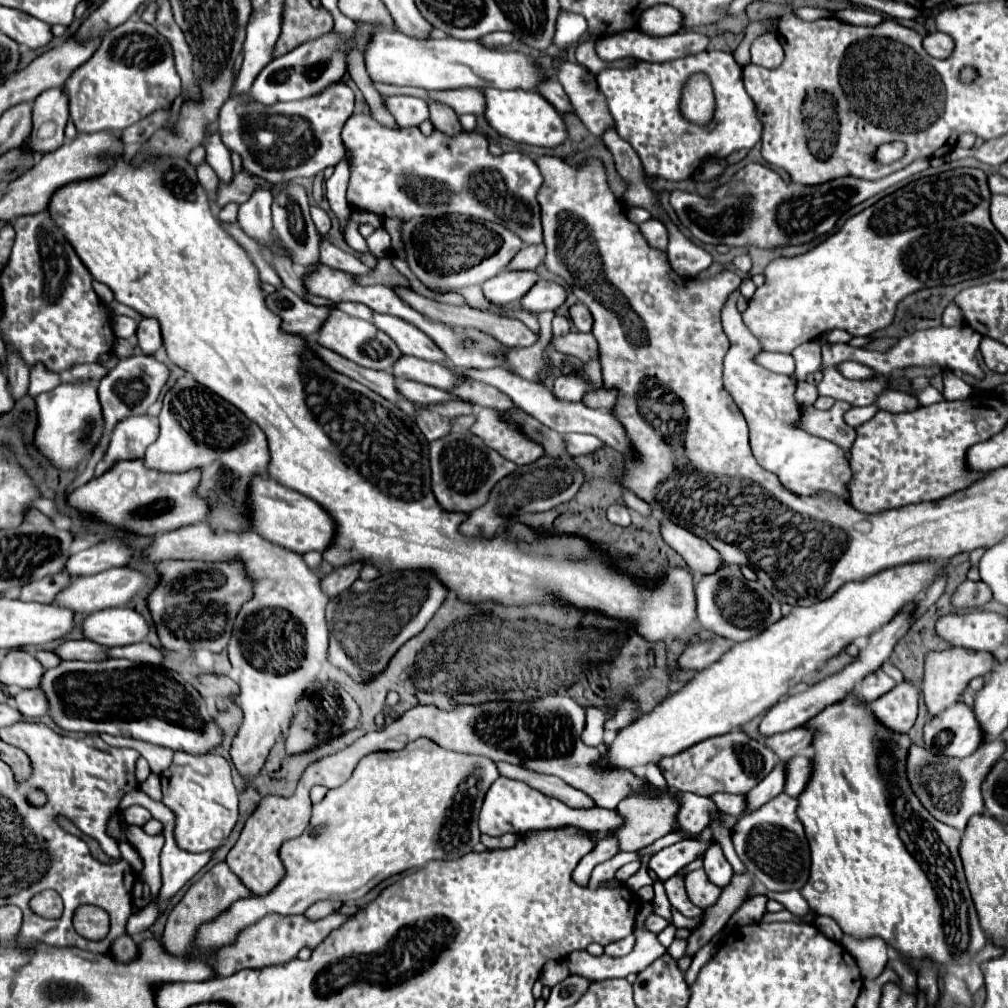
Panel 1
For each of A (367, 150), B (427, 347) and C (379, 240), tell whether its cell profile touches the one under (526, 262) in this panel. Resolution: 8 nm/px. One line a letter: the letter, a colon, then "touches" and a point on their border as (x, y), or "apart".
A: touches (533, 243)
B: apart
C: apart

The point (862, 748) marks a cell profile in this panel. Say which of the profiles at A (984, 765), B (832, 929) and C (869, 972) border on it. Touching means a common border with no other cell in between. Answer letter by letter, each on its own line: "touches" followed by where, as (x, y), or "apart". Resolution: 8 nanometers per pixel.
A: touches (918, 798)
B: touches (833, 920)
C: touches (868, 938)

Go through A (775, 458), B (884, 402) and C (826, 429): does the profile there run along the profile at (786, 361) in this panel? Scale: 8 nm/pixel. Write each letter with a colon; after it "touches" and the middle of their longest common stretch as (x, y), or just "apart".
A: touches (778, 372)
B: apart
C: apart

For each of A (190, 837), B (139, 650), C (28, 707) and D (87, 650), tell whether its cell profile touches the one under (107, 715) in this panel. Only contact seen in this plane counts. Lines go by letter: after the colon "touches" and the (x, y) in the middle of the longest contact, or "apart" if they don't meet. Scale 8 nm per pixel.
A: touches (193, 753)
B: touches (133, 661)
C: touches (45, 700)
D: touches (83, 660)

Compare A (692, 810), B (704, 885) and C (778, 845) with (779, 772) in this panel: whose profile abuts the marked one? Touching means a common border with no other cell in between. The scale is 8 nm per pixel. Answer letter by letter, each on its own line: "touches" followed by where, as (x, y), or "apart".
A: apart
B: apart
C: touches (767, 802)

